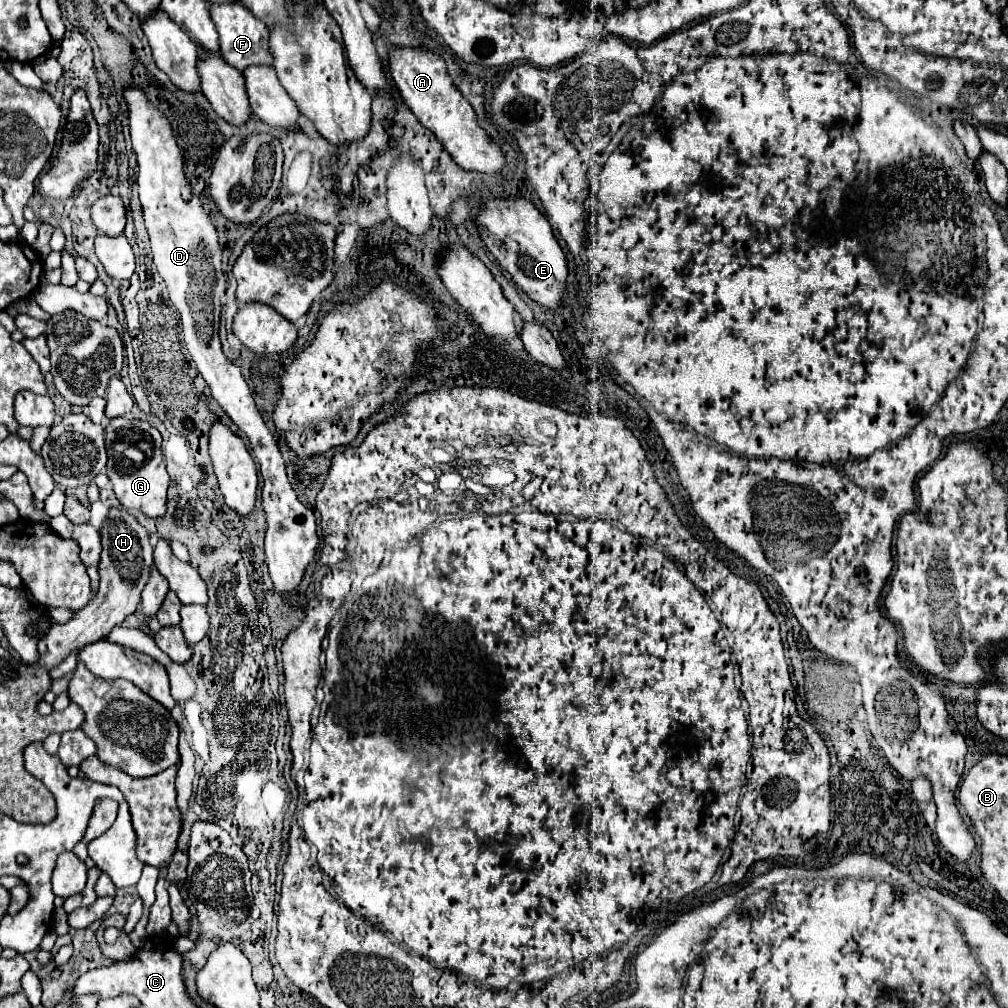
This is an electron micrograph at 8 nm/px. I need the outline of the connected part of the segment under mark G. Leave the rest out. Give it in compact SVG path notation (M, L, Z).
M111 419L105 427L105 443L107 443L107 475L113 483L113 491L123 507L139 509L147 517L165 515L167 503L167 487L169 475L165 469L165 459L161 455L161 433L151 427L147 421L139 419Z

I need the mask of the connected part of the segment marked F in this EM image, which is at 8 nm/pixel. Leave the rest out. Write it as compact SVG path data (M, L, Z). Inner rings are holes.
M239 1L235 3L223 3L223 5L211 5L211 19L215 21L217 33L219 33L219 45L221 45L221 55L231 67L237 71L245 71L251 65L267 65L273 67L271 63L271 51L267 51L267 35L269 29L255 19Z

